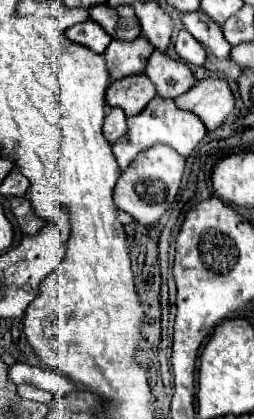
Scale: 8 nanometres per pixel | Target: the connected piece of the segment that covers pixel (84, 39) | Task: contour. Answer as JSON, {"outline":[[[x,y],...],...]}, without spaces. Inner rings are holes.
{"outline":[[[85,20],[81,24],[75,24],[67,30],[67,38],[71,42],[83,44],[87,48],[91,48],[95,54],[103,54],[105,48],[111,44],[113,38],[109,38],[109,34],[105,34],[105,30],[101,30],[101,26],[97,26],[93,20]]]}

